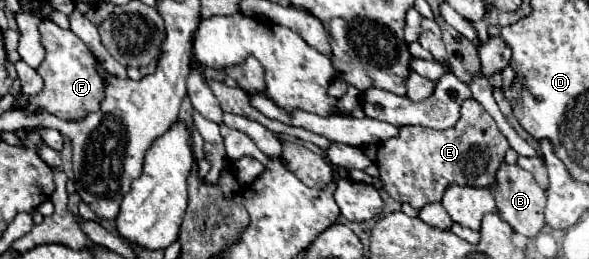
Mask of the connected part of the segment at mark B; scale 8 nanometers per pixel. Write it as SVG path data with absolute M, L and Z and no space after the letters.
M503 162L499 172L497 172L497 190L495 190L495 200L497 200L497 208L501 212L501 218L511 224L511 228L527 238L533 238L539 234L539 230L545 226L545 218L543 218L543 208L547 202L545 192L539 188L539 184L535 182L533 174L523 170L519 164L507 164Z

